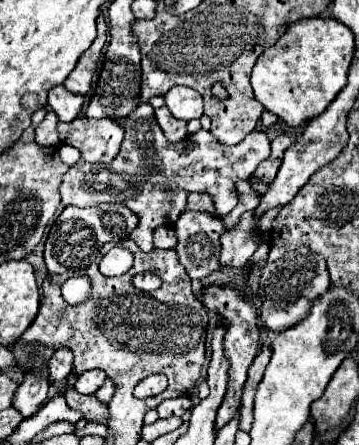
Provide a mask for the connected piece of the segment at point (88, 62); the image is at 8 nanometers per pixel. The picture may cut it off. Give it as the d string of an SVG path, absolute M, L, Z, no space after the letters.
M103 16L97 18L97 38L95 42L89 46L89 50L85 50L75 66L75 70L67 76L67 80L63 82L63 86L73 92L73 94L87 94L91 90L91 80L95 76L95 70L97 70L97 62L99 62L99 56L101 56L101 50L105 46L105 40L107 40L107 22Z

